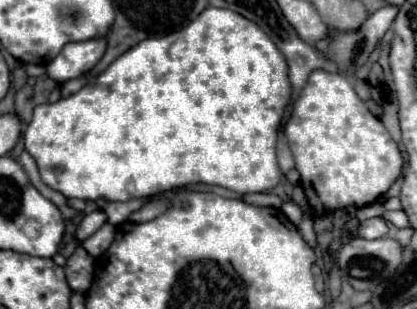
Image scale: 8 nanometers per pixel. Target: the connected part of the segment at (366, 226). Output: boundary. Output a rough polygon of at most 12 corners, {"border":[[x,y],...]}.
{"border":[[383,218],[363,220],[357,232],[365,240],[387,234]]}

